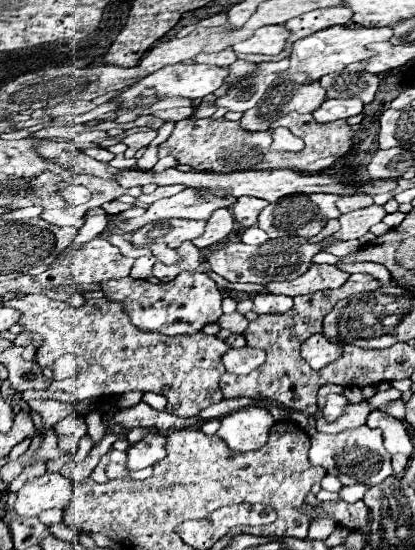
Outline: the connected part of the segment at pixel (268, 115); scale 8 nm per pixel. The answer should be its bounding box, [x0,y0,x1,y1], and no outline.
[239,73,325,131]

